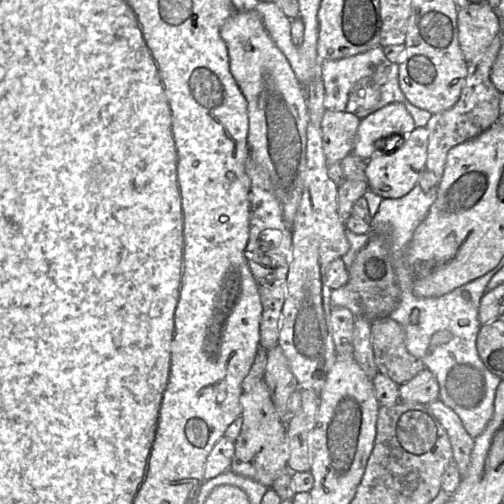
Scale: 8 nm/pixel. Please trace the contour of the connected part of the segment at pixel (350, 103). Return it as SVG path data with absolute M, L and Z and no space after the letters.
M381 46L352 57L322 61L321 77L326 110L352 113L362 120L388 104L406 102L399 86L399 64L389 61Z

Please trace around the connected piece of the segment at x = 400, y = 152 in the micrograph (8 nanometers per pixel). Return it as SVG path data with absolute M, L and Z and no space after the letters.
M416 127L410 134L400 140L390 142L394 147L376 151L366 163L366 182L369 190L383 199L399 199L407 195L417 184L426 170L429 132L426 127Z

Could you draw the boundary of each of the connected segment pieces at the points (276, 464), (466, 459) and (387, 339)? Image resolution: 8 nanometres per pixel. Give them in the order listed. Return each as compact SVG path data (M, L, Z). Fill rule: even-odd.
M264 380L243 391L240 405L243 423L240 433L234 442L235 451L230 470L235 474L253 479L268 488L272 488L276 478L282 472L288 470L287 421L283 421L279 417Z
M440 399L428 404L428 408L447 432L453 452L453 461L463 477L469 466L474 439L467 433L458 415Z
M390 317L375 318L370 330L378 372L402 385L424 370L424 363L406 349L405 330L398 322Z

